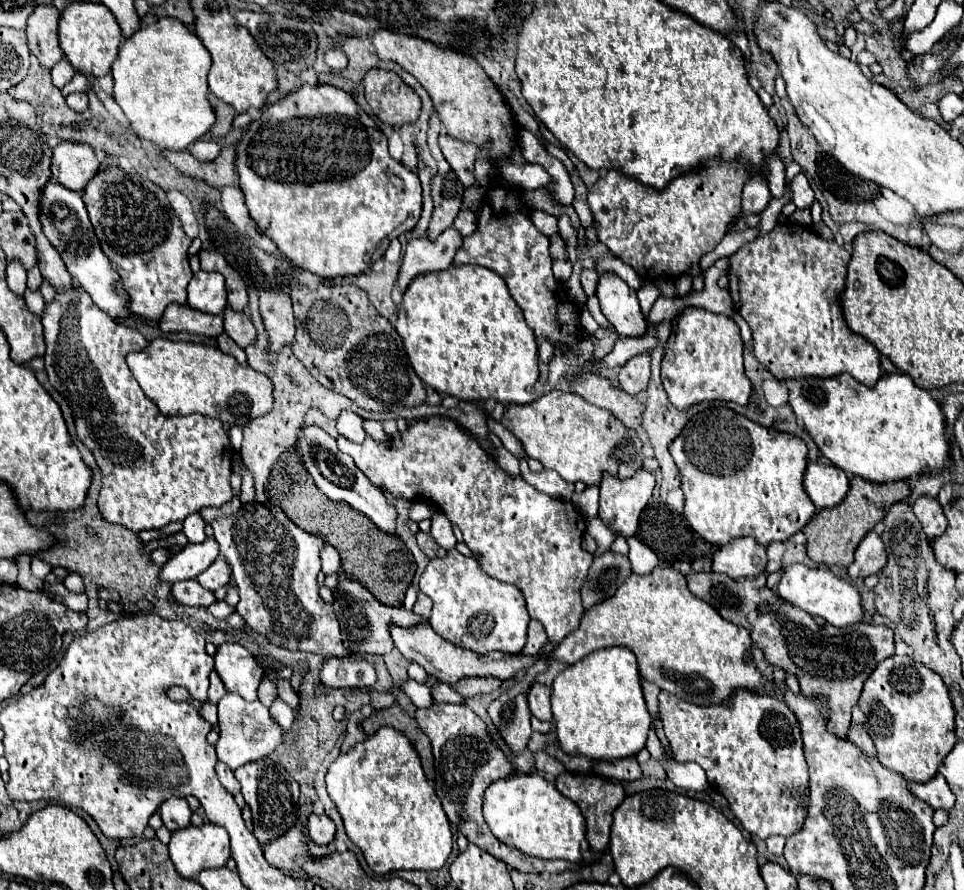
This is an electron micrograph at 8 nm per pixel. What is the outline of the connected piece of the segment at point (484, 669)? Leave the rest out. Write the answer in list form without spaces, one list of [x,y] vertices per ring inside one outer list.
[[[423,622],[423,624],[415,624],[415,626],[409,626],[409,628],[403,628],[403,626],[389,626],[389,634],[391,634],[391,640],[395,644],[395,648],[411,662],[423,666],[427,670],[427,674],[433,674],[439,678],[439,682],[445,682],[445,684],[455,684],[459,678],[465,678],[465,676],[495,676],[499,680],[507,680],[511,676],[515,676],[515,672],[519,670],[527,670],[527,666],[531,666],[535,662],[533,656],[523,656],[523,654],[515,654],[515,656],[509,656],[509,654],[487,654],[487,656],[481,656],[481,654],[475,654],[467,648],[461,648],[461,646],[455,646],[451,642],[447,642],[445,638],[441,638],[429,622]]]

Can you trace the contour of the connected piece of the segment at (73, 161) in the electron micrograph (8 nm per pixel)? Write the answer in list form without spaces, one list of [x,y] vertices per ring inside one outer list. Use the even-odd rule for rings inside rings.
[[[61,142],[59,146],[53,148],[51,174],[61,186],[77,194],[83,194],[87,182],[97,172],[99,172],[99,162],[91,146],[75,144],[75,142]]]

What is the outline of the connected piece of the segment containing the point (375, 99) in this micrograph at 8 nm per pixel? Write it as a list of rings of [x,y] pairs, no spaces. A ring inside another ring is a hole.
[[[373,68],[365,74],[363,86],[373,114],[383,124],[399,128],[419,118],[421,100],[397,74]]]

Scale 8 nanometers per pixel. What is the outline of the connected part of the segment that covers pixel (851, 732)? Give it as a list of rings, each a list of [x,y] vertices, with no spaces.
[[[851,724],[849,730],[847,730],[847,738],[851,738],[851,742],[855,742],[855,744],[867,754],[867,758],[869,758],[869,756],[875,756],[875,746],[873,746],[871,738],[867,736],[865,726],[861,726],[861,724]]]

